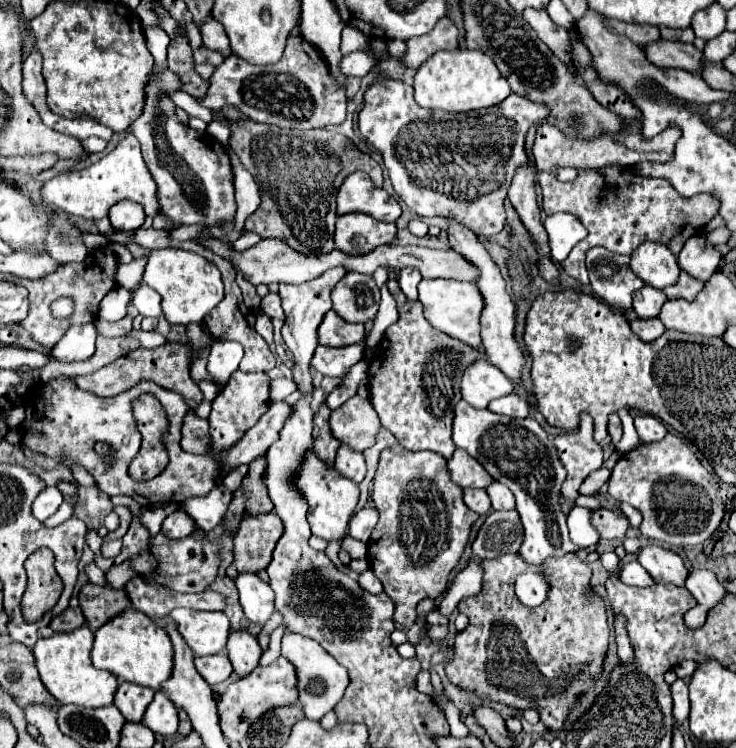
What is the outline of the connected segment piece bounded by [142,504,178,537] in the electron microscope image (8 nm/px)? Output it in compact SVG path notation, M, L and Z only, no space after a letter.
M156 504L156 506L148 506L148 508L142 508L142 522L144 522L144 526L148 528L150 536L154 536L160 532L160 524L162 524L162 520L168 516L168 514L172 514L172 512L176 512L178 510L178 506L176 504Z

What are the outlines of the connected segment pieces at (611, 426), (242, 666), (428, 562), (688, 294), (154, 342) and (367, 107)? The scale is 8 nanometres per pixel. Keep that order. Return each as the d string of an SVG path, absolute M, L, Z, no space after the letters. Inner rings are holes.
M610 414L610 422L608 422L608 434L612 436L612 442L616 444L622 436L622 422L618 414Z
M246 630L230 632L228 658L230 658L232 666L234 666L234 672L240 678L248 676L258 666L260 654L262 654L262 648L258 646L258 640L256 640L254 634L250 634Z
M400 444L380 454L378 470L372 490L374 504L380 512L380 520L368 540L368 562L376 578L382 582L384 592L394 600L394 622L410 628L416 624L416 604L422 598L440 598L448 586L448 576L456 568L462 550L470 538L470 528L478 514L464 506L462 488L458 488L446 470L446 460L436 452L410 452Z
M682 272L680 274L680 280L676 282L676 284L672 284L672 286L668 286L666 290L664 290L664 294L668 296L668 299L672 298L682 298L687 301L692 301L702 290L702 282L700 280L696 280L696 278L692 278L692 276L688 276L686 272Z
M134 328L126 336L128 338L136 338L144 348L156 348L156 346L166 342L164 336L160 336L158 332L144 332L144 330L134 330Z
M378 76L364 92L364 108L358 114L360 134L374 144L384 158L394 192L418 216L450 216L470 228L476 236L496 236L506 222L504 200L508 198L510 182L518 168L528 164L524 152L524 134L536 122L546 118L546 108L532 100L510 94L502 104L478 112L444 112L426 110L414 102L414 88L402 80Z

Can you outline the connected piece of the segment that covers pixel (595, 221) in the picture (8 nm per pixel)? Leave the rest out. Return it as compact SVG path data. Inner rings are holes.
M600 168L584 170L582 176L574 182L552 180L547 172L538 174L538 184L544 202L546 214L570 212L576 214L586 226L588 235L581 240L560 263L572 278L580 284L589 284L586 268L586 250L595 246L608 248L616 254L632 254L642 242L652 240L666 244L672 254L678 254L684 242L698 234L712 216L718 214L718 200L710 194L696 194L692 198L682 198L666 178L640 178L634 168Z

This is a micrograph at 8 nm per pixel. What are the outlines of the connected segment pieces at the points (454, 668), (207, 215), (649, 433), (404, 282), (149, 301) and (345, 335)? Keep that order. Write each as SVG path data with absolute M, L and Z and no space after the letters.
M568 552L558 558L548 558L544 562L544 576L550 582L548 596L544 604L530 608L520 604L514 582L518 574L526 572L526 564L520 554L502 554L494 560L484 560L484 580L482 590L476 596L464 598L458 604L458 612L468 616L468 626L458 632L454 642L454 658L446 666L448 680L460 688L474 690L482 696L492 700L504 702L516 710L536 710L540 714L540 722L552 730L564 730L566 718L570 716L572 708L586 694L602 676L604 658L608 652L608 616L604 600L590 592L590 576L592 568L580 560L578 554Z
M166 68L156 74L152 70L148 76L148 84L144 88L146 94L144 110L130 126L132 134L142 144L142 154L146 166L150 168L158 184L158 198L162 200L166 216L170 216L174 222L180 224L216 226L220 222L230 222L236 212L236 202L234 202L234 184L232 184L234 178L228 154L224 146L208 132L196 132L178 122L176 104L168 94L180 90L182 90L182 80L176 72Z
M642 414L642 416L636 416L634 418L634 426L636 426L636 432L640 436L640 442L656 442L656 440L662 440L668 430L666 426L654 418L654 416L648 416L648 414Z
M406 268L400 272L400 278L398 278L398 284L400 284L400 290L406 294L408 300L418 300L418 292L416 292L416 286L418 282L422 280L420 272L414 270L414 268Z
M142 284L132 298L132 304L138 308L138 312L142 316L160 316L162 308L160 308L160 296L158 292L154 292L150 286Z
M334 310L326 312L318 328L318 342L322 346L352 346L362 342L364 336L364 324L350 324L342 320Z

